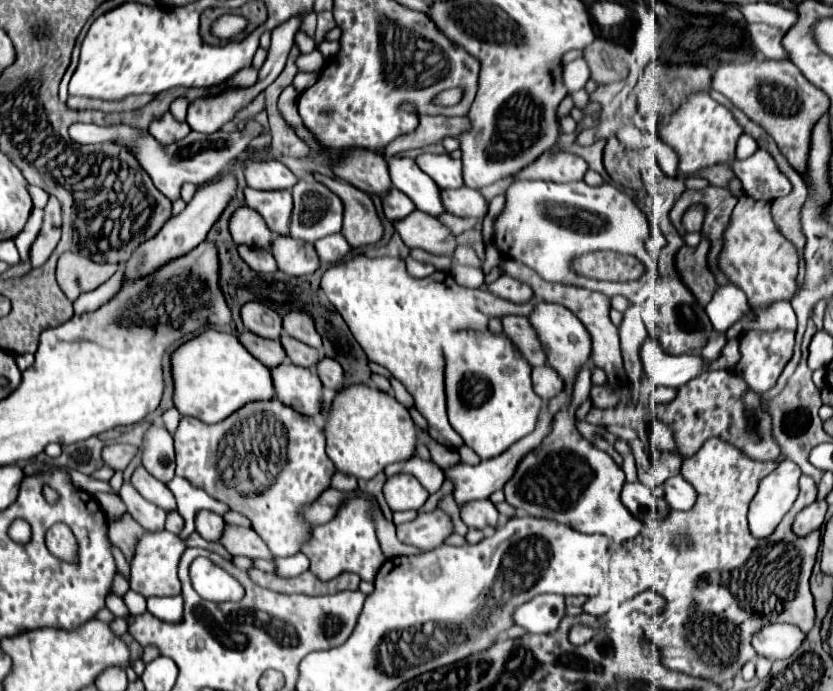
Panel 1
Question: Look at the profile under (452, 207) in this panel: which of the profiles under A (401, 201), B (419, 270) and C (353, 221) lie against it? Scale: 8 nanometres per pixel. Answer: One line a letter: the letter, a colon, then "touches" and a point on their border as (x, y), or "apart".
A: apart
B: apart
C: apart

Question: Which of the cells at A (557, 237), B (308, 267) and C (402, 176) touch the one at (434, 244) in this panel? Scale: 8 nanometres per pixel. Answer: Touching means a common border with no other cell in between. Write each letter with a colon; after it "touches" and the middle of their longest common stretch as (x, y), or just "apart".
A: apart
B: apart
C: touches (427, 213)

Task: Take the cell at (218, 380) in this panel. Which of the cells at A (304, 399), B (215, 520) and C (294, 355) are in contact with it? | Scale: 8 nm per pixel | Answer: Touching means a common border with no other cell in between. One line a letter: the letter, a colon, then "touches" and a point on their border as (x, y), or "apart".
A: touches (273, 384)
B: apart
C: apart

